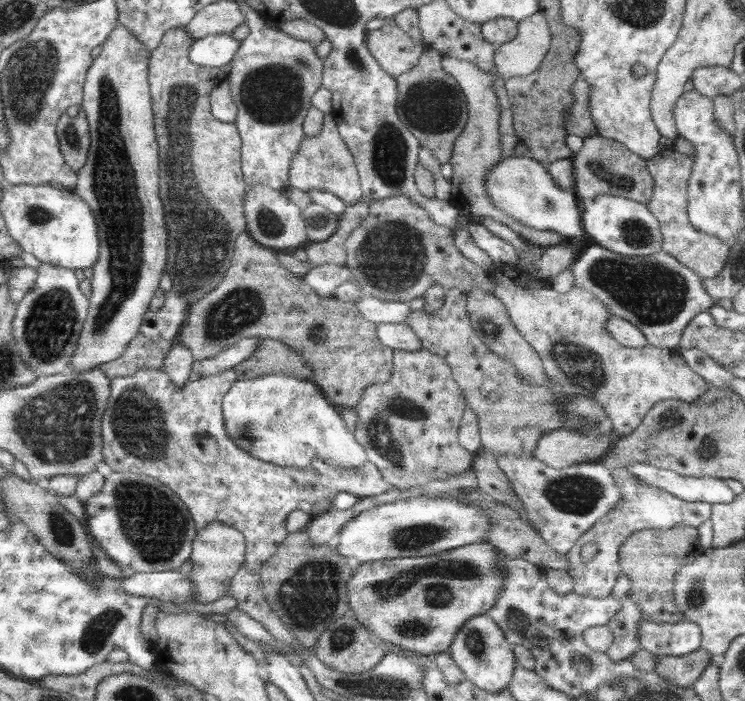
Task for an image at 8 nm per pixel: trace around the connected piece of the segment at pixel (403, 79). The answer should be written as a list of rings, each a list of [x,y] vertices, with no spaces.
[[[424,47],[416,66],[396,77],[398,97],[396,110],[404,126],[419,140],[420,147],[432,151],[438,162],[447,164],[452,156],[454,141],[467,123],[467,100],[457,81],[443,69],[442,56]]]

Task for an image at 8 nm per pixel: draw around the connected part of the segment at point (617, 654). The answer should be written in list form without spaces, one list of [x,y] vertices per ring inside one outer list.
[[[631,598],[621,600],[623,606],[607,623],[614,635],[614,642],[607,653],[613,661],[628,659],[636,650],[640,650],[640,637],[638,637],[639,622],[642,621],[640,607]]]

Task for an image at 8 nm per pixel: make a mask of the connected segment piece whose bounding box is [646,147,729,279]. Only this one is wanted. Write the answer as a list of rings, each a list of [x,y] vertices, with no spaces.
[[[662,147],[660,152],[647,160],[647,169],[654,181],[652,198],[646,203],[648,210],[658,219],[663,236],[661,250],[671,254],[678,262],[699,274],[702,279],[717,277],[724,268],[729,255],[729,246],[716,235],[696,230],[689,221],[687,211],[688,181],[692,174],[692,157]]]

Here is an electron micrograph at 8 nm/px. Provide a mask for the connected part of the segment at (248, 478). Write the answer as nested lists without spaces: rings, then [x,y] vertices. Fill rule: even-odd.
[[[142,369],[130,376],[112,378],[111,395],[100,424],[102,448],[104,462],[114,472],[144,474],[172,489],[172,493],[176,493],[188,508],[197,530],[206,528],[210,522],[219,522],[238,530],[245,538],[246,568],[250,574],[258,574],[289,534],[285,526],[286,518],[298,508],[300,502],[306,501],[314,507],[318,500],[334,498],[342,492],[364,498],[384,494],[391,486],[382,478],[378,467],[368,460],[360,468],[328,464],[319,456],[307,468],[280,468],[268,462],[254,460],[228,438],[224,428],[223,410],[220,406],[224,395],[237,379],[233,369],[189,380],[184,386],[176,386],[161,369]]]

